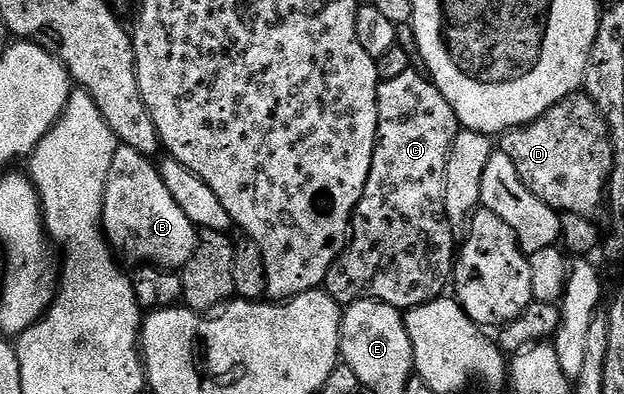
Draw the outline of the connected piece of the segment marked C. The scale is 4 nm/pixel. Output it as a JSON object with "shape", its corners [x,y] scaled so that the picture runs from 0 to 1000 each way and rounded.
{"shape":[[[657,175],[651,185],[644,185],[644,195],[631,195],[631,206],[614,206],[606,226],[606,327],[603,330],[603,365],[599,368],[599,409],[593,419],[593,449],[587,449],[587,470],[577,503],[577,518],[571,523],[558,619],[551,624],[551,640],[535,662],[535,673],[519,708],[518,736],[524,739],[526,749],[535,754],[540,769],[546,774],[571,769],[577,759],[598,759],[603,769],[617,769],[643,794],[652,794],[663,779],[675,779],[689,764],[707,756],[713,746],[712,726],[716,718],[720,726],[728,698],[728,650],[734,637],[734,607],[724,599],[728,569],[721,563],[715,541],[712,449],[724,360],[740,325],[737,310],[731,305],[728,277],[721,277],[721,256],[715,256],[715,246],[708,246],[708,236],[694,216],[684,188],[668,180]]]}

